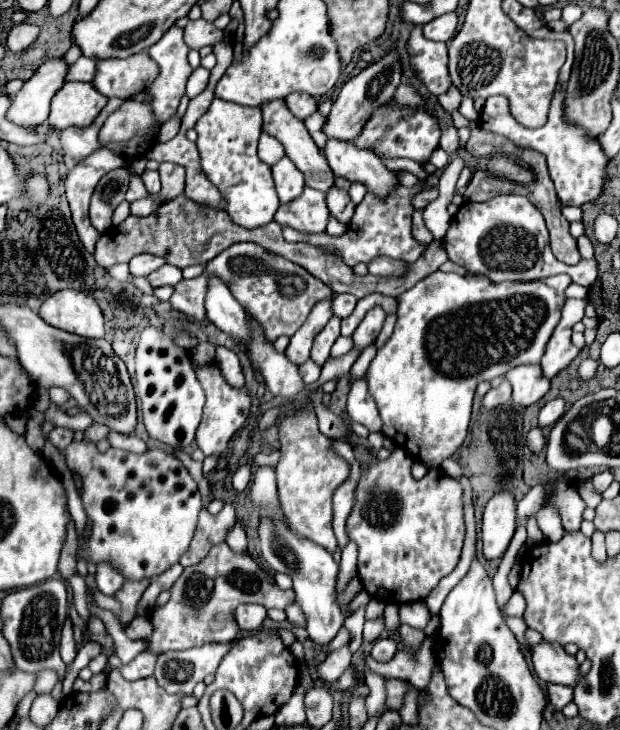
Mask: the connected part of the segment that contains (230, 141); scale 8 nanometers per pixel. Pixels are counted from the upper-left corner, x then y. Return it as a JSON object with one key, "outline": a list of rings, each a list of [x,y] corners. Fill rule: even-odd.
{"outline":[[[214,98],[208,112],[196,122],[198,150],[202,158],[202,170],[212,184],[218,186],[228,206],[230,218],[244,228],[260,228],[270,224],[280,200],[272,182],[272,170],[258,158],[258,138],[262,134],[262,110],[242,104],[232,104]]]}

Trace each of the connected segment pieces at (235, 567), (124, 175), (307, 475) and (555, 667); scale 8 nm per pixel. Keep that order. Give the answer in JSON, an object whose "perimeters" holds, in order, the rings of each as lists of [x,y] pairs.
{"perimeters":[[[[220,542],[212,546],[200,564],[184,568],[180,578],[170,588],[170,600],[150,612],[154,632],[150,638],[146,638],[146,652],[160,654],[168,650],[186,650],[210,642],[232,644],[236,638],[234,612],[242,602],[266,604],[266,608],[284,610],[288,604],[296,602],[296,596],[292,590],[278,588],[278,584],[266,576],[266,572],[252,560],[248,552],[232,552],[226,542]]],[[[138,158],[132,162],[132,166],[124,166],[124,168],[116,168],[108,172],[106,176],[102,176],[102,180],[98,182],[94,190],[94,196],[90,202],[90,220],[92,220],[92,226],[100,234],[112,228],[114,210],[118,208],[120,202],[124,202],[124,194],[128,190],[130,168],[142,174],[146,170],[146,158]]],[[[312,394],[306,396],[304,400],[298,400],[298,404],[294,404],[292,412],[288,412],[280,418],[278,436],[280,436],[280,454],[282,454],[282,458],[278,460],[276,474],[278,474],[278,494],[280,494],[282,510],[288,518],[288,522],[292,524],[292,530],[298,536],[308,538],[308,540],[320,544],[322,548],[328,548],[328,552],[336,552],[336,536],[332,532],[332,494],[340,484],[344,484],[348,480],[350,466],[342,456],[338,456],[334,452],[332,440],[326,438],[324,434],[320,434]]],[[[542,642],[532,646],[532,664],[542,682],[554,682],[570,688],[584,682],[580,664],[560,644]]]]}

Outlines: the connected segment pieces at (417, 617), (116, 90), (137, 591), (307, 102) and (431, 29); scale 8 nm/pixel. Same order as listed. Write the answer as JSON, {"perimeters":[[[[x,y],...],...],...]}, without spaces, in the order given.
{"perimeters":[[[[422,600],[412,602],[412,604],[400,604],[398,614],[400,614],[400,622],[410,624],[412,628],[424,630],[428,624],[428,608]]],[[[148,52],[128,56],[128,60],[100,60],[94,86],[104,96],[130,98],[142,92],[158,76],[158,64]]],[[[126,580],[122,590],[116,592],[114,598],[122,604],[122,614],[120,614],[122,626],[128,626],[128,622],[134,618],[136,604],[138,604],[142,592],[148,588],[148,584],[150,584],[148,580],[136,580],[136,582],[134,580]]],[[[292,92],[292,94],[288,94],[288,96],[284,98],[284,102],[286,102],[288,110],[294,112],[294,116],[300,118],[300,120],[306,120],[306,118],[308,118],[310,114],[314,114],[316,108],[318,108],[316,100],[314,100],[312,96],[308,96],[306,92]]],[[[448,12],[448,14],[440,16],[438,20],[432,20],[424,26],[424,38],[438,40],[438,42],[448,42],[456,32],[456,24],[458,24],[456,12]]]]}

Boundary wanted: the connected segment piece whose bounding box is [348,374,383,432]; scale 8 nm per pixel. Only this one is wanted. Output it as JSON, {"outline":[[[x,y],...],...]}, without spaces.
{"outline":[[[366,374],[360,376],[356,382],[352,382],[352,390],[348,394],[348,414],[352,420],[358,420],[370,432],[378,430],[383,425],[376,402],[368,392]]]}

